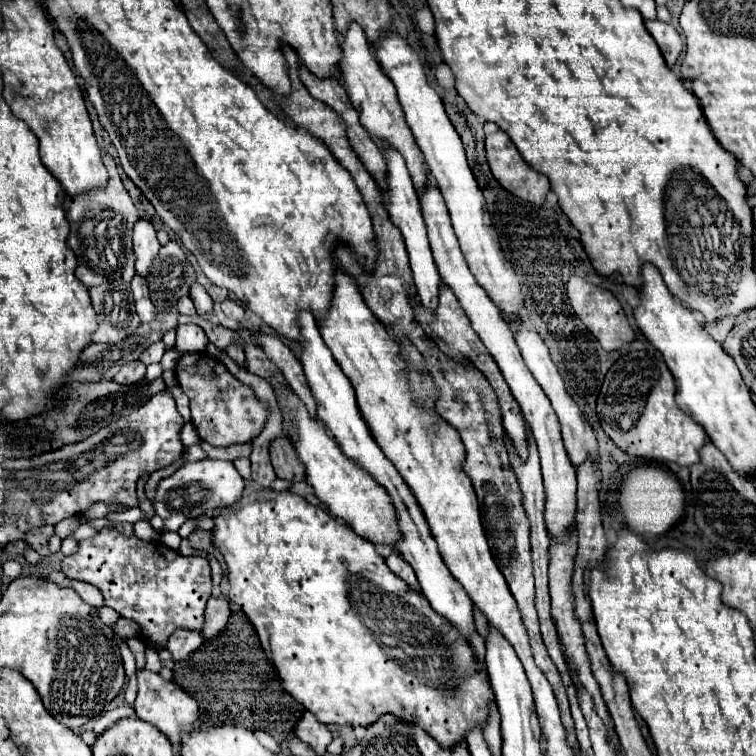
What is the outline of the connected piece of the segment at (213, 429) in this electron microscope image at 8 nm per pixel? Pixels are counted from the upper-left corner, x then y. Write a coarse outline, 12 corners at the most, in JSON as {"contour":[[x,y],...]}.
{"contour":[[177,361],[203,441],[249,443],[267,419],[241,381],[217,381],[217,361]]}

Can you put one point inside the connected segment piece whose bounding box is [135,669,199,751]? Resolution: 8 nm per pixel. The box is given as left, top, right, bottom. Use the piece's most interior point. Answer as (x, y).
(162, 703)

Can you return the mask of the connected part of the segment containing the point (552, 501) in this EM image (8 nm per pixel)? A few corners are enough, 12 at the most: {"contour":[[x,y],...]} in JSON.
{"contour":[[427,169],[419,193],[435,265],[497,361],[539,447],[545,525],[575,517],[557,415],[499,307],[467,267]]}

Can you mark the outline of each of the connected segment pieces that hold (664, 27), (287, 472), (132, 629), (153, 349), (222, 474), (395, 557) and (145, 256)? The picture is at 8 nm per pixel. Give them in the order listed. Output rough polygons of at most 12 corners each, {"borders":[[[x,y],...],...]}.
{"borders":[[[659,19],[645,21],[665,63],[673,67],[681,49],[675,27]],[[275,437],[269,455],[277,477],[303,481],[303,465],[287,437]],[[119,617],[111,629],[123,639],[141,633],[137,623]],[[163,341],[153,343],[139,355],[145,365],[159,363],[165,353]],[[201,459],[157,483],[167,531],[235,503],[245,481],[231,461]],[[399,553],[385,561],[397,577],[419,591],[419,583],[411,565]],[[141,219],[133,231],[135,271],[151,273],[161,245],[149,221]]]}

